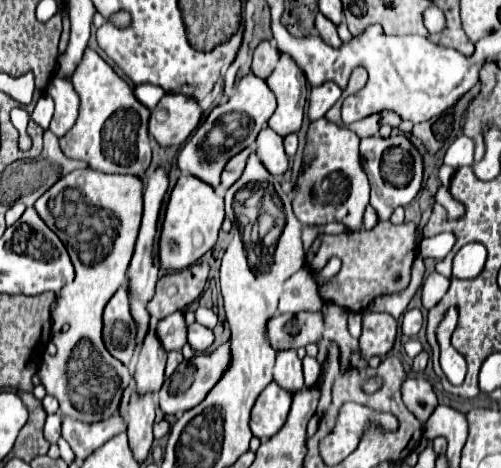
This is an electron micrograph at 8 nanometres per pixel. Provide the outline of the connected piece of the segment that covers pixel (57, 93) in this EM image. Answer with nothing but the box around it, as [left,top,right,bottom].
[47,78,79,138]

